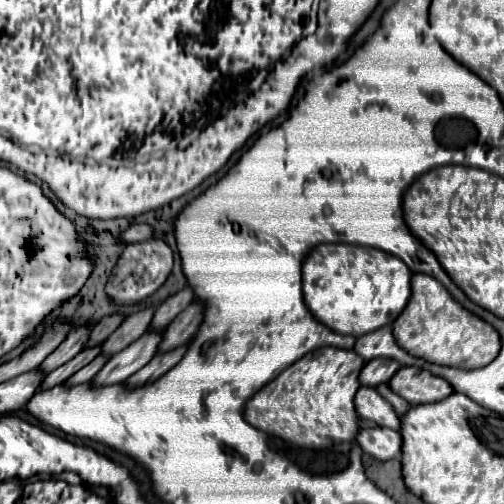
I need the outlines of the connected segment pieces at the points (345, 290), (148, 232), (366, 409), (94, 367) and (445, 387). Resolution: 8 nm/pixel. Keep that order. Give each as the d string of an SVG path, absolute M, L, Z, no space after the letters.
M321 244L303 262L303 296L315 318L337 334L363 336L393 324L411 298L413 272L401 258L351 244Z
M133 224L129 226L121 238L127 242L127 244L133 244L133 242L141 242L141 240L147 240L153 236L153 226L151 224Z
M361 386L355 394L355 408L361 418L377 422L379 426L387 426L393 430L401 430L401 416L395 408L371 386Z
M99 354L99 356L97 356L93 362L89 362L83 370L75 372L75 374L67 380L67 384L71 384L71 386L73 386L73 384L89 382L89 380L91 380L91 378L93 378L93 376L95 376L95 374L97 374L105 364L107 364L107 360L109 360L109 358L107 358L107 354Z
M415 366L401 368L399 374L391 378L389 386L393 388L393 392L397 392L401 398L405 398L413 406L423 404L421 400L441 402L453 394L453 388L445 378L433 376L431 372Z

